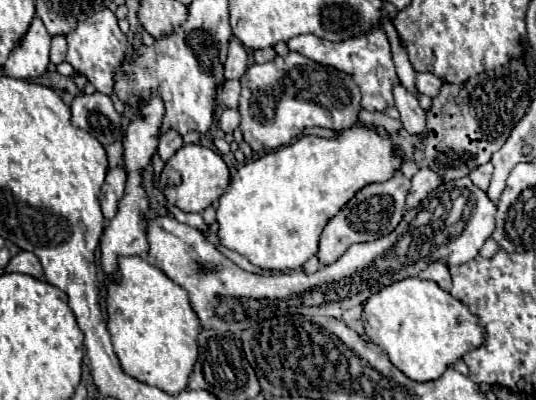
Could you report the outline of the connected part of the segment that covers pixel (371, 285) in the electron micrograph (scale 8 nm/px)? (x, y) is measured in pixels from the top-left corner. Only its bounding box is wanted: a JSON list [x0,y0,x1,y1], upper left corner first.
[145,178,495,332]

